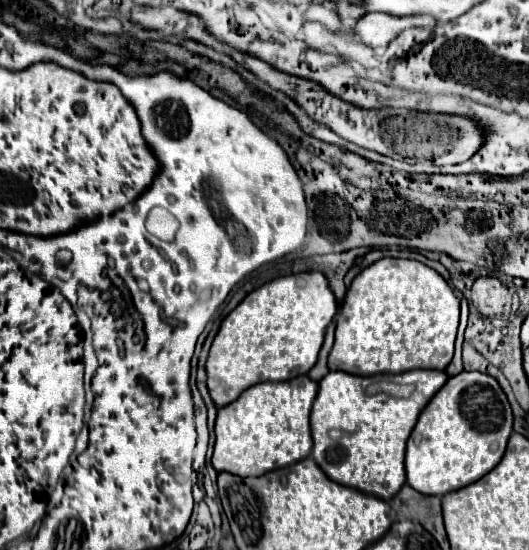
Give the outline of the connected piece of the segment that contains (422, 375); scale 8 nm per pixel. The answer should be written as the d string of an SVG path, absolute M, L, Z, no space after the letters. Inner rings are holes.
M410 370L404 374L386 376L350 376L346 372L328 372L320 382L318 396L312 406L312 456L324 474L354 490L372 494L384 502L392 500L406 482L404 448L418 420L418 414L430 398L448 380L440 370ZM376 378L394 384L412 384L414 392L408 398L394 398L386 392L376 392Z

